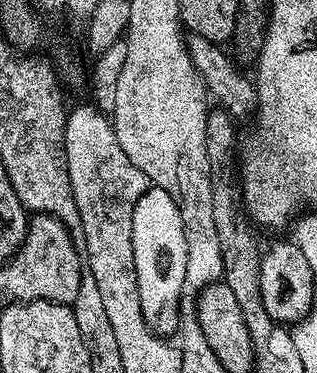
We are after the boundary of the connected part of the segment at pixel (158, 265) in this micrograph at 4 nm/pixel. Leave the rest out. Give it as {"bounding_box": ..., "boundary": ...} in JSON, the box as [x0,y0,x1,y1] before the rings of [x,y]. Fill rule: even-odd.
{"bounding_box":[132,185,189,340],"boundary":[[[152,185],[135,204],[132,214],[132,250],[135,253],[136,284],[139,286],[140,309],[149,332],[164,340],[174,339],[180,333],[181,313],[180,302],[186,291],[187,274],[187,242],[189,233],[182,220],[182,212],[178,204],[167,190]]]}

